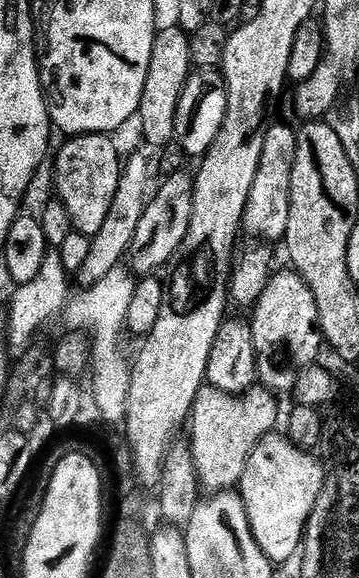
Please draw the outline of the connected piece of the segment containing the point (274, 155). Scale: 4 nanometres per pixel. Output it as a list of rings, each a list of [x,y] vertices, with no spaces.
[[[272,124],[265,130],[264,149],[244,213],[243,230],[266,241],[281,242],[288,232],[292,182],[296,178],[299,134],[286,125]]]

